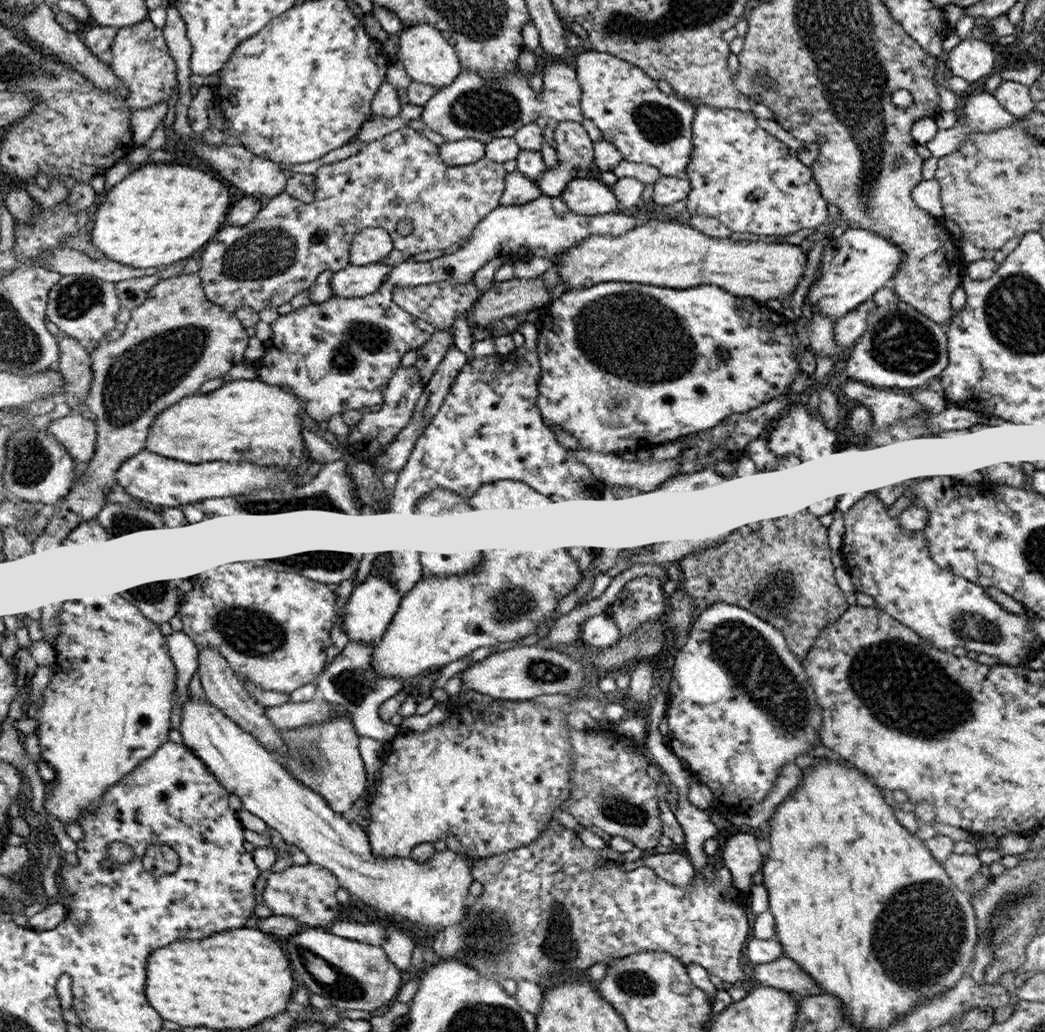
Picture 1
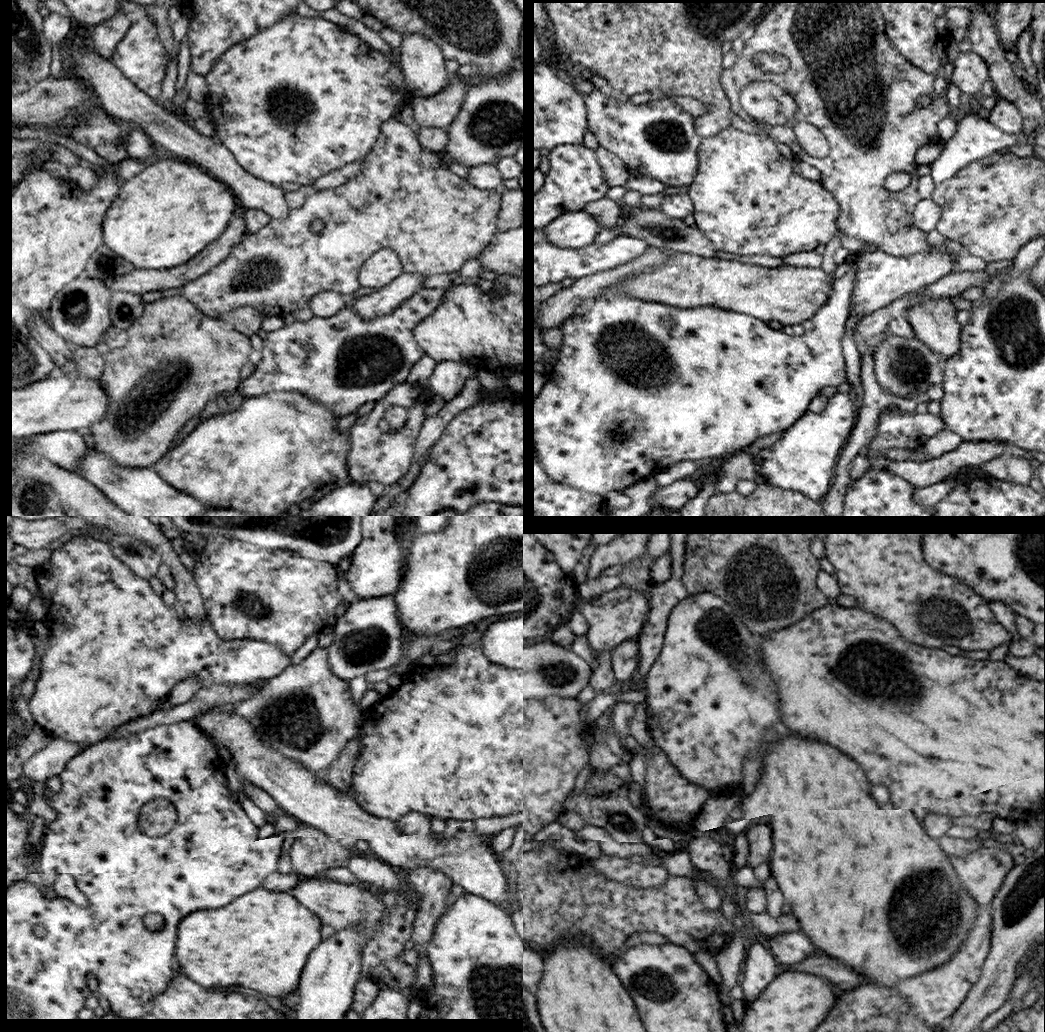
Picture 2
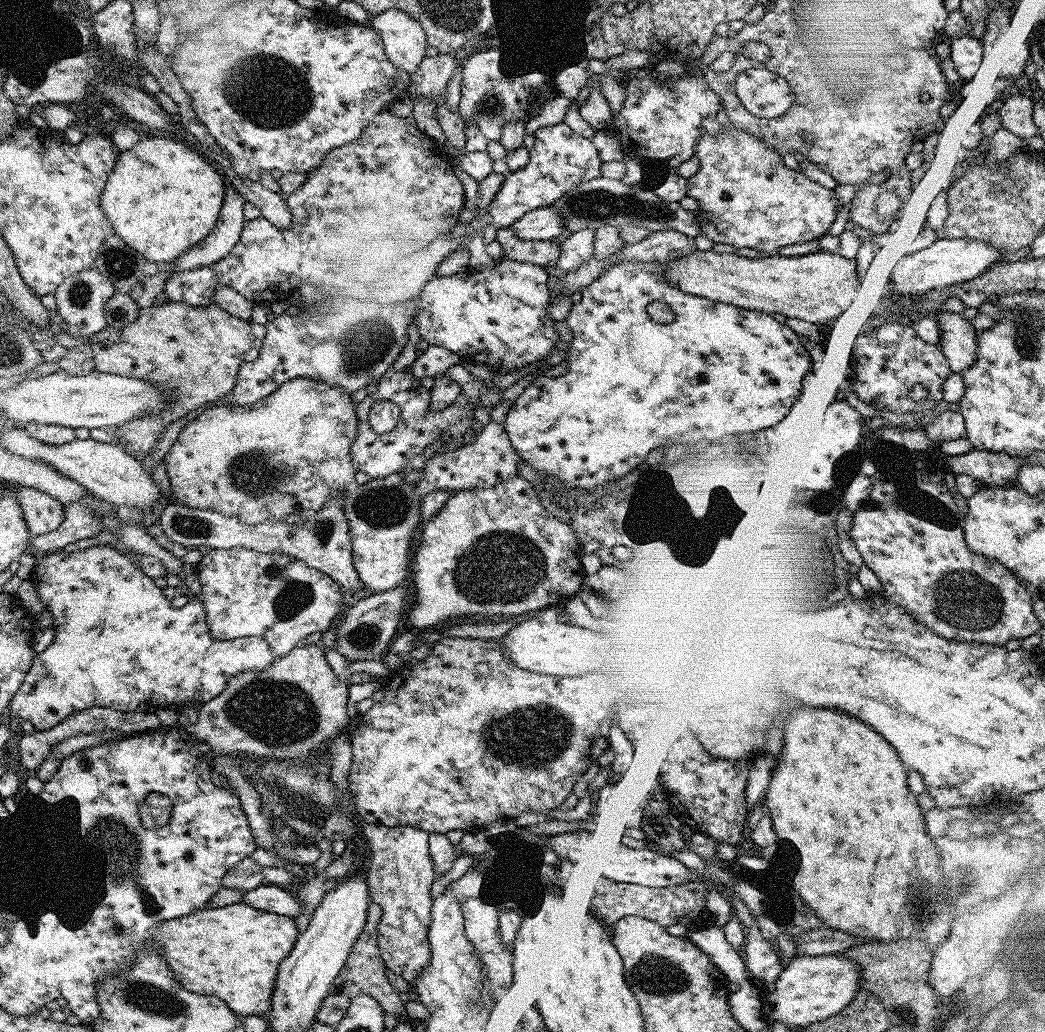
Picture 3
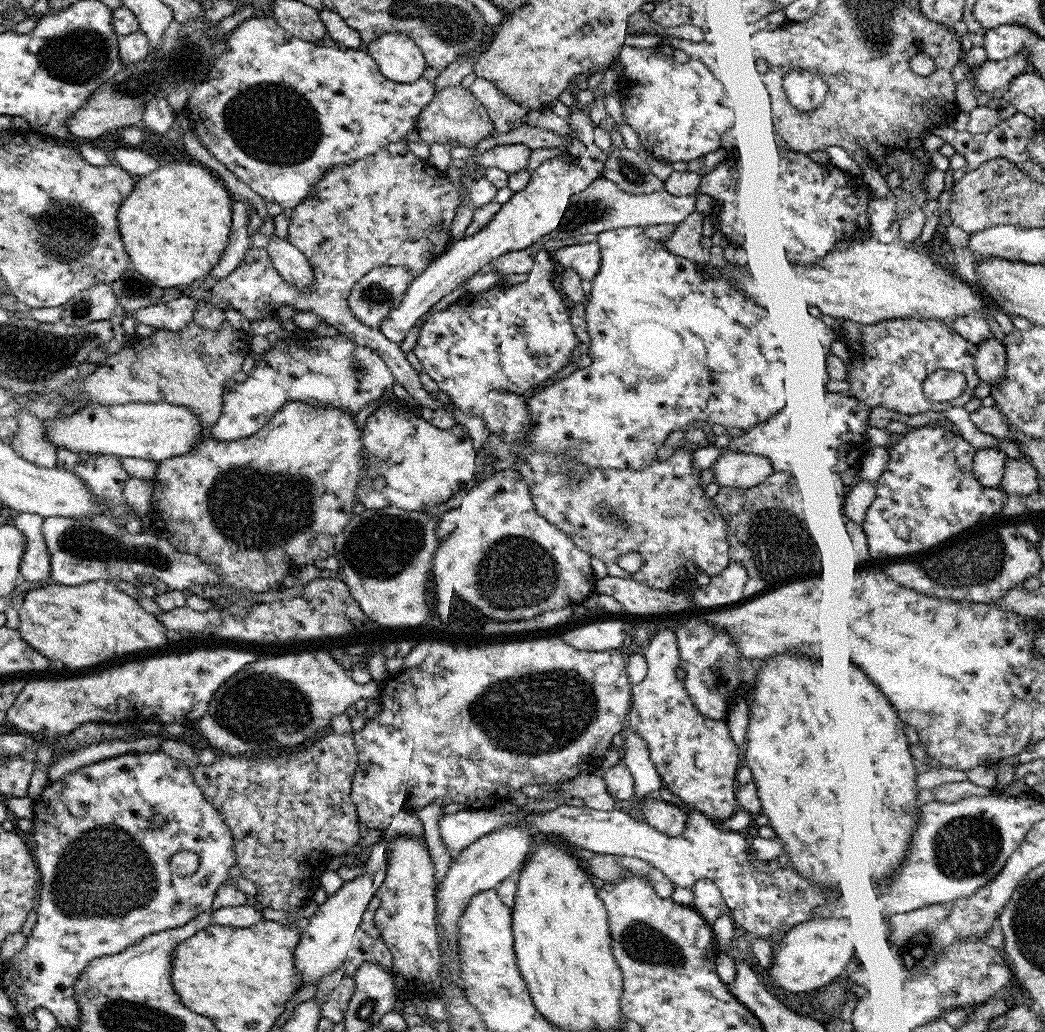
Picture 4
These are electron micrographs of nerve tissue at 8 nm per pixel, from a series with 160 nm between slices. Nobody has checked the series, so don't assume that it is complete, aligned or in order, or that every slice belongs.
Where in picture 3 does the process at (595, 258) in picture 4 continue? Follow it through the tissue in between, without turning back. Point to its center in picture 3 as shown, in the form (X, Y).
(578, 249)

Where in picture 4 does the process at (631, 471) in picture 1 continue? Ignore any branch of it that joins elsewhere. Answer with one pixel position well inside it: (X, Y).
(734, 470)

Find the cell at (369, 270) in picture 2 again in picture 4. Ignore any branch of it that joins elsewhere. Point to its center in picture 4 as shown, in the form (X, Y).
(379, 293)

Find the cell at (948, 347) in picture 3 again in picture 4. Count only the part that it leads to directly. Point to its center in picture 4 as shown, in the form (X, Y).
(991, 362)

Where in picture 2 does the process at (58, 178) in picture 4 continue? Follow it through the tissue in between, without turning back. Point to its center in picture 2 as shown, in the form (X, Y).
(49, 228)

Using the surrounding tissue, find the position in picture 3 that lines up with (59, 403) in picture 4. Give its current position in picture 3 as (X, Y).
(67, 376)

